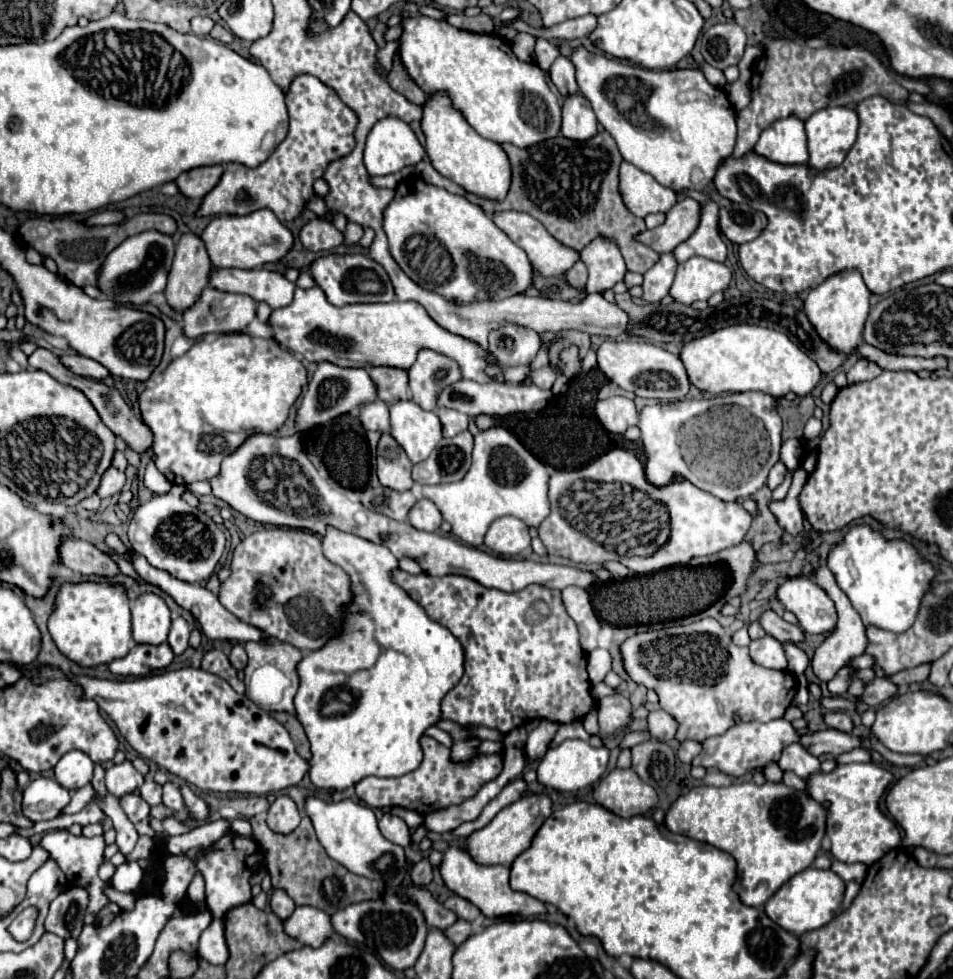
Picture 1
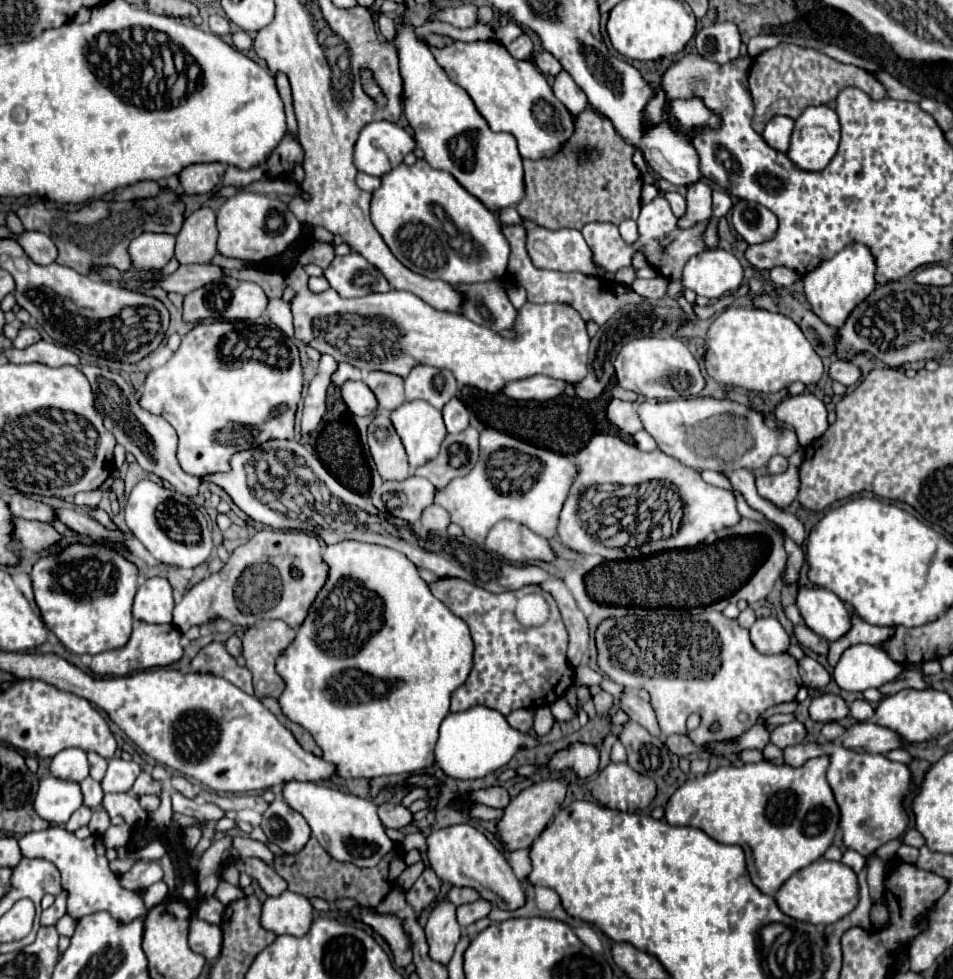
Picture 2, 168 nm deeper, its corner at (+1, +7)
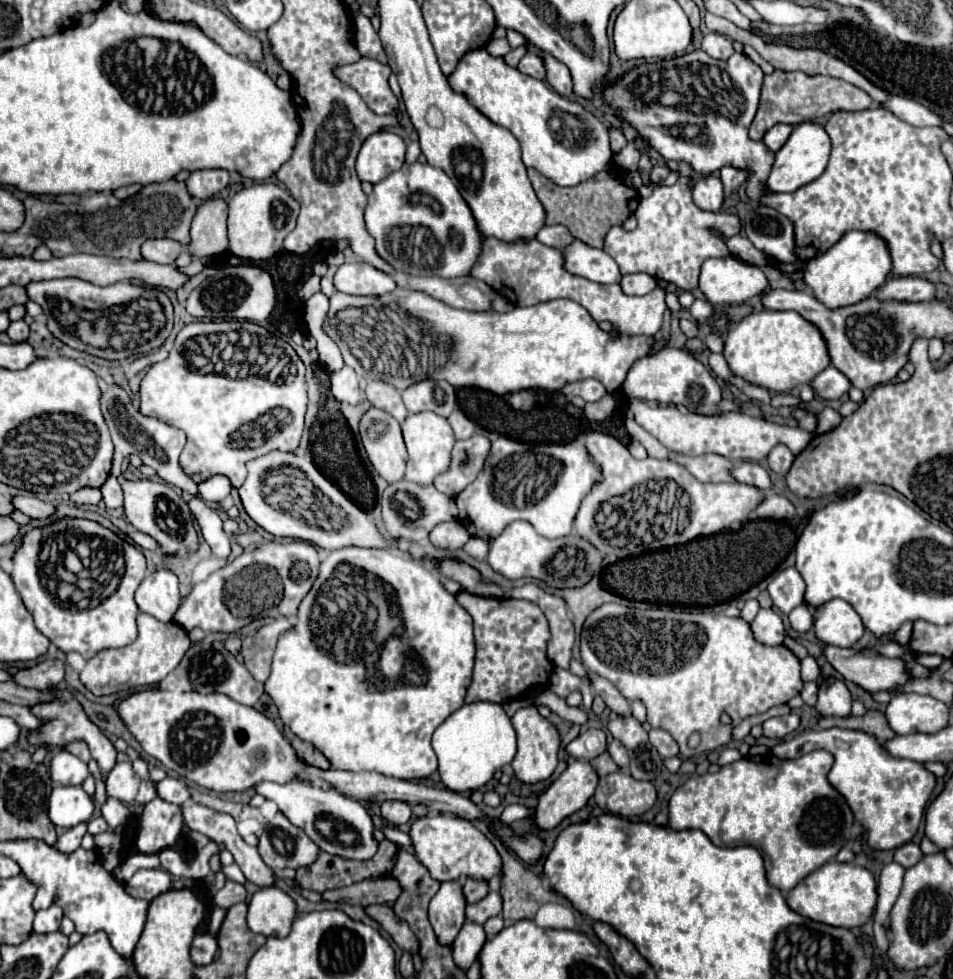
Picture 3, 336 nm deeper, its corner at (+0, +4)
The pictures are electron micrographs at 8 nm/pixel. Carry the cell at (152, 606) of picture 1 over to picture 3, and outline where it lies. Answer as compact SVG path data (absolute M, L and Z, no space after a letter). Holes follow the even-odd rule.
M170 570L148 574L136 590L136 604L142 612L158 618L160 622L170 622L180 606L176 574Z

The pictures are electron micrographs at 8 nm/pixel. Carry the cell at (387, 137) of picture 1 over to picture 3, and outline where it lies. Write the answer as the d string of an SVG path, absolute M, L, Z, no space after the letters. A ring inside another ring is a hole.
M376 132L368 136L356 160L356 172L362 182L376 184L404 164L406 144L398 134Z

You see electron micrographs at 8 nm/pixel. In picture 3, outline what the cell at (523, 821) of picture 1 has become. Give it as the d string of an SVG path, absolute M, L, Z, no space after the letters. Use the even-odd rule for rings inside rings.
M574 760L562 776L540 796L536 824L540 830L556 828L564 818L580 810L598 786L598 772L586 760Z

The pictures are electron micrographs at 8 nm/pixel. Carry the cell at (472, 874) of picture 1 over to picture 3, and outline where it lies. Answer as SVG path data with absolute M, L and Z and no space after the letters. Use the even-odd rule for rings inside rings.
M446 814L422 816L412 822L410 838L418 862L438 882L458 880L460 876L470 876L476 880L490 880L492 876L498 876L498 864L502 864L502 860L498 860L494 844L468 820L458 820L456 816Z

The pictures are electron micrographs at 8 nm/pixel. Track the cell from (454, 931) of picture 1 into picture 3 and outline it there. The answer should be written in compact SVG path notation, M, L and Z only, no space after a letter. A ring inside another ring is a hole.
M494 916L494 918L490 918L490 920L484 924L484 930L486 930L486 936L488 936L488 938L494 938L502 928L504 928L504 920L502 920L500 916Z

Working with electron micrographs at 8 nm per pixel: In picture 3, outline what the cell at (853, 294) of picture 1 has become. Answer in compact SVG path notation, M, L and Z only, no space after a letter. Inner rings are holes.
M846 232L832 248L824 254L812 258L804 270L804 282L812 288L814 296L822 300L822 304L830 304L830 308L840 308L846 304L856 304L874 292L874 288L882 286L892 270L890 250L886 240L876 232Z

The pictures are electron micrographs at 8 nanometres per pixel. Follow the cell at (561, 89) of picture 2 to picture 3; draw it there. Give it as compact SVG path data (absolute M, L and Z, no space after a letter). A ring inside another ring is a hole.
M526 44L528 52L534 52L536 56L540 56L544 60L544 66L546 66L546 80L548 84L562 96L572 96L572 78L570 78L570 70L560 62L556 60L552 54L536 48L534 44Z

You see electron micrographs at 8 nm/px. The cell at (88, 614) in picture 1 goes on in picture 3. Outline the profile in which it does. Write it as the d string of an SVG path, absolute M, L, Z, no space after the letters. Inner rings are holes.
M64 516L64 518L56 518L56 520L48 522L46 526L30 528L22 536L12 560L14 560L12 580L14 580L14 586L16 586L24 606L34 616L36 628L44 636L48 636L50 642L56 644L62 652L80 652L86 660L90 660L100 650L122 648L122 646L128 646L136 640L136 616L140 610L138 610L138 604L134 602L134 592L146 576L146 558L132 542L122 540L116 532L104 528L102 524L98 524L94 520ZM72 534L76 538L98 536L100 540L110 540L110 544L114 544L114 548L122 548L124 570L118 576L118 586L108 598L104 598L94 608L78 608L76 604L64 604L48 588L44 588L44 582L42 582L42 566L40 566L42 558L40 558L40 554L48 552L48 560L58 562L58 556L62 554L62 540L72 540Z

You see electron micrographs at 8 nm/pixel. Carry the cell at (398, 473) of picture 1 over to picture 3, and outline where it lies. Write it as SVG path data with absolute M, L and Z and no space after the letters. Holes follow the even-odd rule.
M372 406L360 418L360 438L374 470L390 484L402 480L406 468L406 446L398 420Z

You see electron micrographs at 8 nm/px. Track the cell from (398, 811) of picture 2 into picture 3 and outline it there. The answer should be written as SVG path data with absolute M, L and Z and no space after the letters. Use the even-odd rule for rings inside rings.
M384 802L382 804L382 816L386 822L390 822L394 826L402 826L410 820L412 810L406 802Z

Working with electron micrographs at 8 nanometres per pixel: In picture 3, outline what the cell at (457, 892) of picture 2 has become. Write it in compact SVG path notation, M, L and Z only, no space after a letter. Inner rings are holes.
M462 878L462 888L464 896L468 902L478 902L488 894L488 882L486 880L476 880L476 878Z

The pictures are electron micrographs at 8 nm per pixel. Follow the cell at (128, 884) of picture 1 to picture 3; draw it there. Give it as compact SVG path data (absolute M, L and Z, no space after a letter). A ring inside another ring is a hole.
M156 868L156 870L138 870L126 882L126 892L132 898L142 898L142 900L154 900L158 894L168 892L170 888L172 888L172 878L162 868Z

